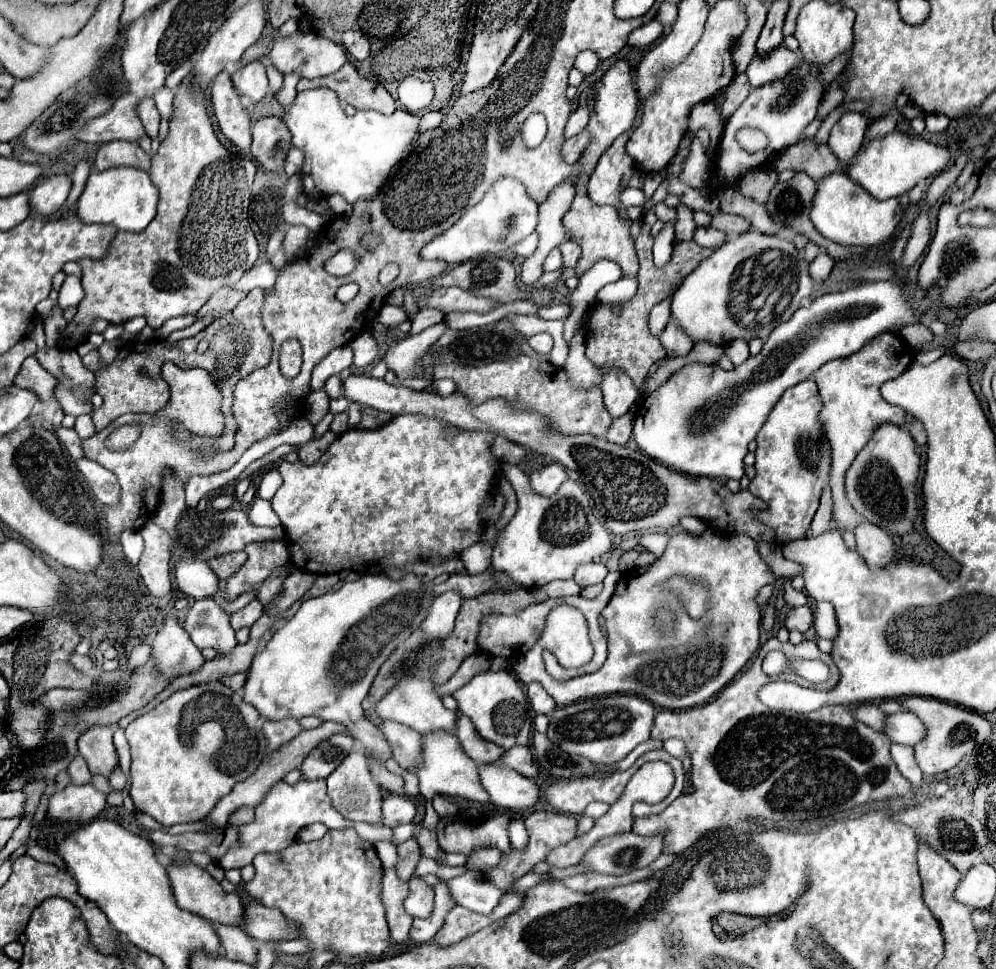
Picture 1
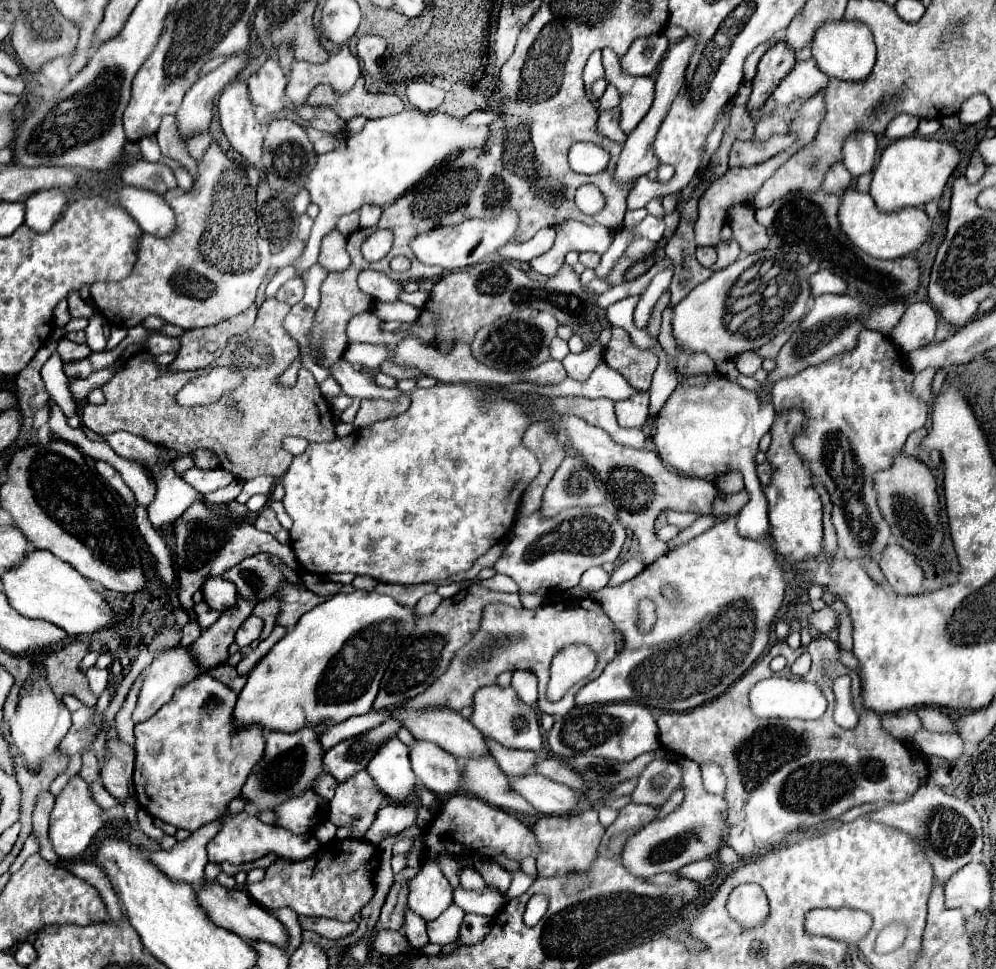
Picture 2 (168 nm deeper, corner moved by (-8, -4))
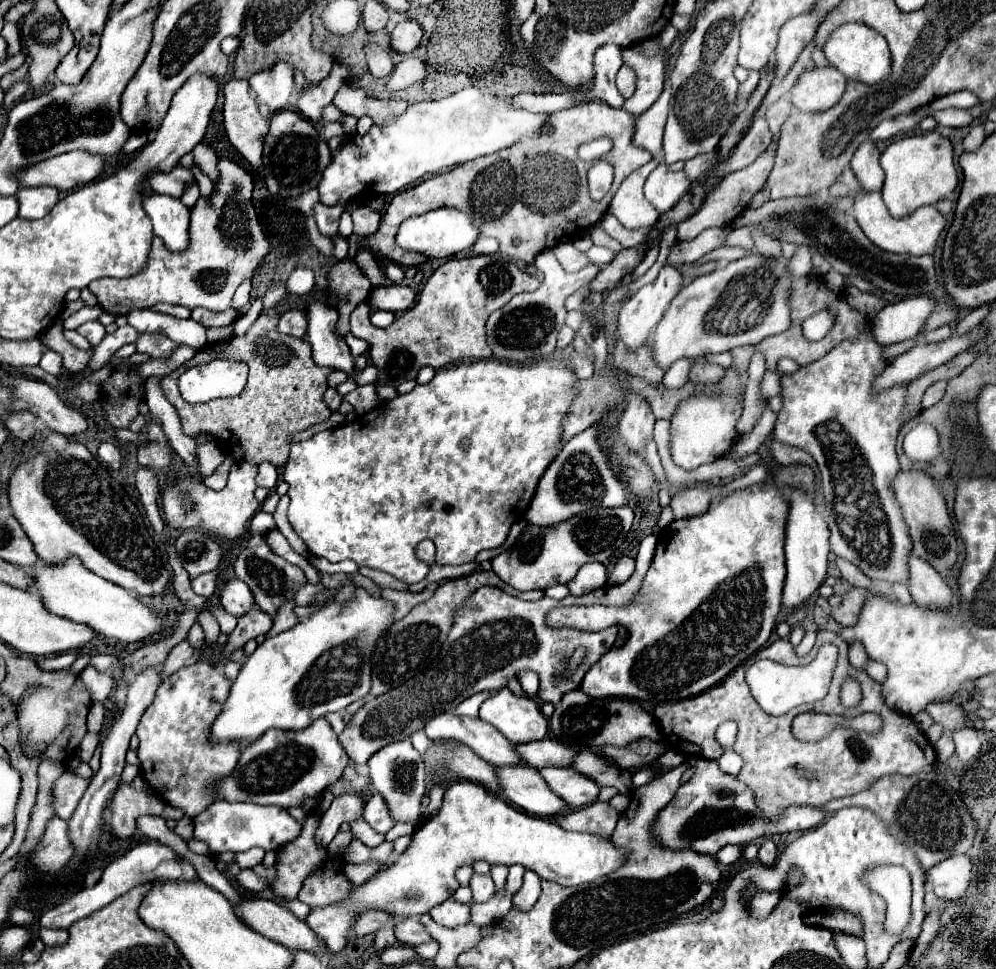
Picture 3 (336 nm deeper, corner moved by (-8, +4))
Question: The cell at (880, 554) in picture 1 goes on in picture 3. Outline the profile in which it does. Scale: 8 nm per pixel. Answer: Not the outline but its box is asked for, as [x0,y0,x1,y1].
[908,555,952,609]

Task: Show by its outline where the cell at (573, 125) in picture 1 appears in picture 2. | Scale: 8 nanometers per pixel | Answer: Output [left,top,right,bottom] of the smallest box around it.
[600,85,620,111]

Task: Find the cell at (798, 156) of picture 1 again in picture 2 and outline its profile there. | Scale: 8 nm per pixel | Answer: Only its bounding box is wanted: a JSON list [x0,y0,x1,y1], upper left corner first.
[822,163,852,195]

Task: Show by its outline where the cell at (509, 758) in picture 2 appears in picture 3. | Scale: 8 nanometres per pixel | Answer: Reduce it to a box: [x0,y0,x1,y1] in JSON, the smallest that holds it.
[516,739,576,769]

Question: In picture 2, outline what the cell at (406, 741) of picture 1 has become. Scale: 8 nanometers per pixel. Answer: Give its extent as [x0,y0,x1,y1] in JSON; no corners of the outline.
[410,741,460,795]

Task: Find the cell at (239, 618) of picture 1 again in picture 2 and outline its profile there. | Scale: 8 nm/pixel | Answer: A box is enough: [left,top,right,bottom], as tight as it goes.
[236,615,264,649]

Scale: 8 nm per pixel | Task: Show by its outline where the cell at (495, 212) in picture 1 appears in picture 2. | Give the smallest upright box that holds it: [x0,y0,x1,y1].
[410,211,518,271]

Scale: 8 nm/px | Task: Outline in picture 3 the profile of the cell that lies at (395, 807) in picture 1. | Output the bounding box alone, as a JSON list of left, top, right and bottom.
[364,793,396,833]

